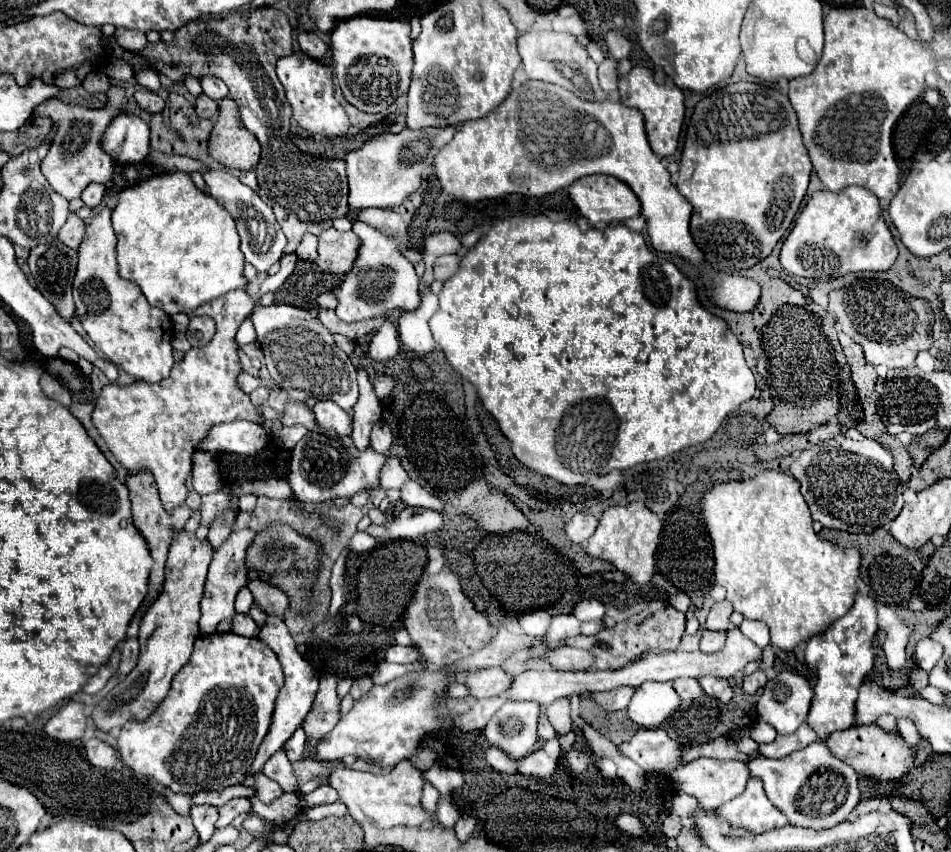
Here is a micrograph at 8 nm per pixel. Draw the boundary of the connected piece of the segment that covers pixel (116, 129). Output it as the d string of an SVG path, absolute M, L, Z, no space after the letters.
M118 112L106 126L100 144L116 164L140 164L150 150L150 128L140 116Z

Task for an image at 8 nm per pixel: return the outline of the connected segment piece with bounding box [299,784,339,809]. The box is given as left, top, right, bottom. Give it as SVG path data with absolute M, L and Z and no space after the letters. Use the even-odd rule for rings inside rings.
M328 784L317 788L307 795L299 797L299 803L303 809L318 804L331 804L336 802L336 800L339 800L339 795L337 791Z

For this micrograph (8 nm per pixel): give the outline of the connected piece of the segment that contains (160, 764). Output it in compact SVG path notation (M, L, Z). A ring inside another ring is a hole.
M214 632L210 636L200 636L194 642L194 652L190 656L190 662L174 676L172 688L168 690L168 694L162 700L162 704L150 714L148 720L144 720L144 722L128 722L126 728L122 728L122 732L118 736L118 752L120 752L120 758L122 758L122 762L132 772L136 772L136 774L140 774L144 778L150 778L150 780L166 786L168 790L172 790L176 794L188 794L188 796L192 796L192 794L202 792L202 790L218 790L218 788L226 788L226 786L236 786L236 784L240 784L248 776L248 770L250 770L250 764L254 762L254 756L258 752L258 746L264 740L266 730L270 728L272 712L274 712L274 700L276 700L278 690L282 688L282 684L284 684L282 666L280 666L276 654L270 652L270 648L266 644L262 644L262 640L258 640L258 638L244 638L244 636L238 636L234 632L228 632L228 634Z

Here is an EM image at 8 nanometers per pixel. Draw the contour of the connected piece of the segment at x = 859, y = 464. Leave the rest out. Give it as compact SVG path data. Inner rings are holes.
M826 440L804 450L790 466L800 482L800 492L810 506L812 518L824 528L846 532L874 532L888 526L902 510L902 486L894 472L894 458L874 440ZM832 464L832 468L830 468ZM834 474L834 476L824 476Z

